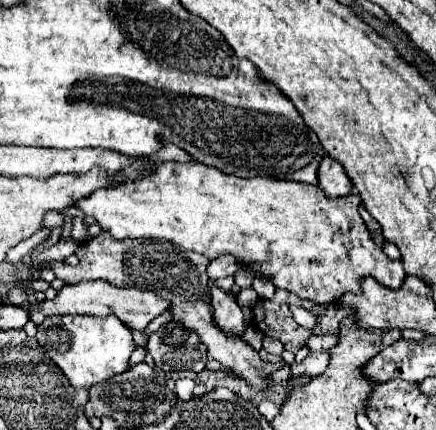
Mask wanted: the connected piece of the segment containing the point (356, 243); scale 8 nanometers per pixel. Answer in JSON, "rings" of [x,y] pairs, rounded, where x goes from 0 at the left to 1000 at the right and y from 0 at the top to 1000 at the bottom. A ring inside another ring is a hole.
{"rings":[[[369,377],[346,405],[314,419],[273,423],[250,437],[227,437],[172,474],[190,502],[213,507],[232,535],[250,535],[264,558],[287,553],[374,553],[475,595],[479,605],[507,591],[544,595],[571,628],[626,651],[635,670],[663,674],[686,693],[727,707],[755,707],[791,679],[823,679],[823,651],[856,642],[892,670],[915,670],[929,628],[920,605],[897,605],[851,553],[833,507],[823,502],[828,456],[800,451],[787,460],[755,460],[732,433],[690,423],[640,423],[617,414],[544,414],[507,395],[456,386],[456,377]]]}

